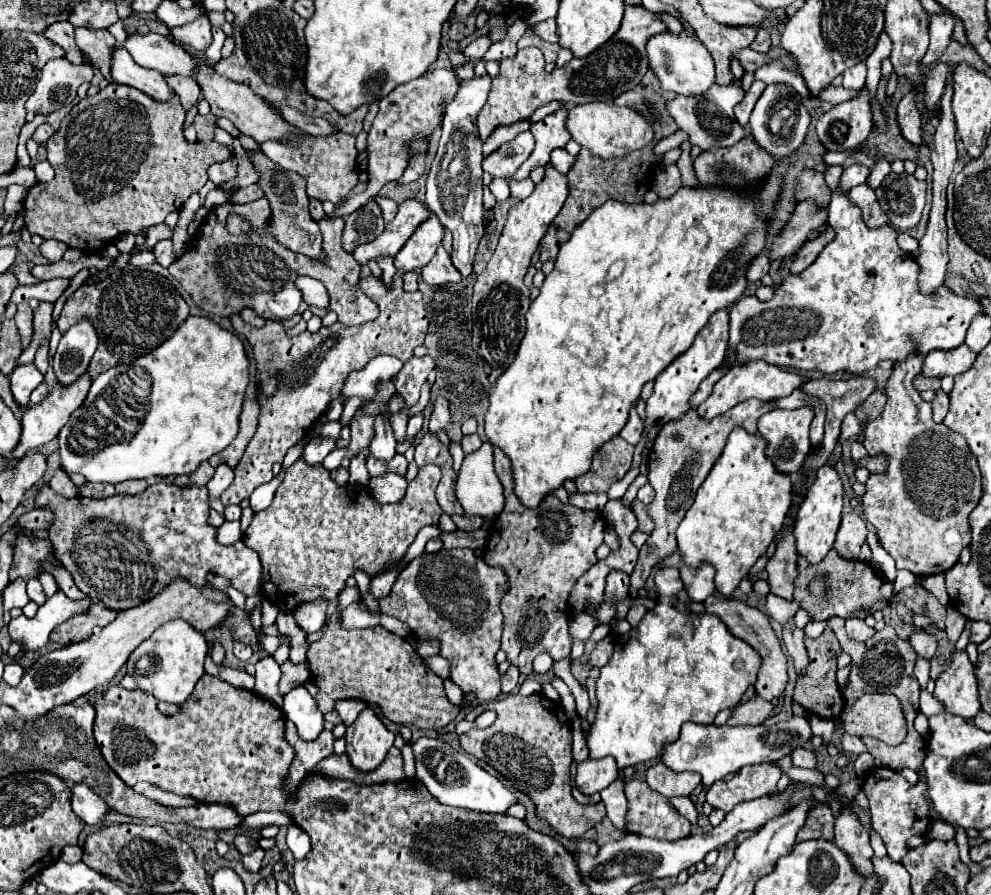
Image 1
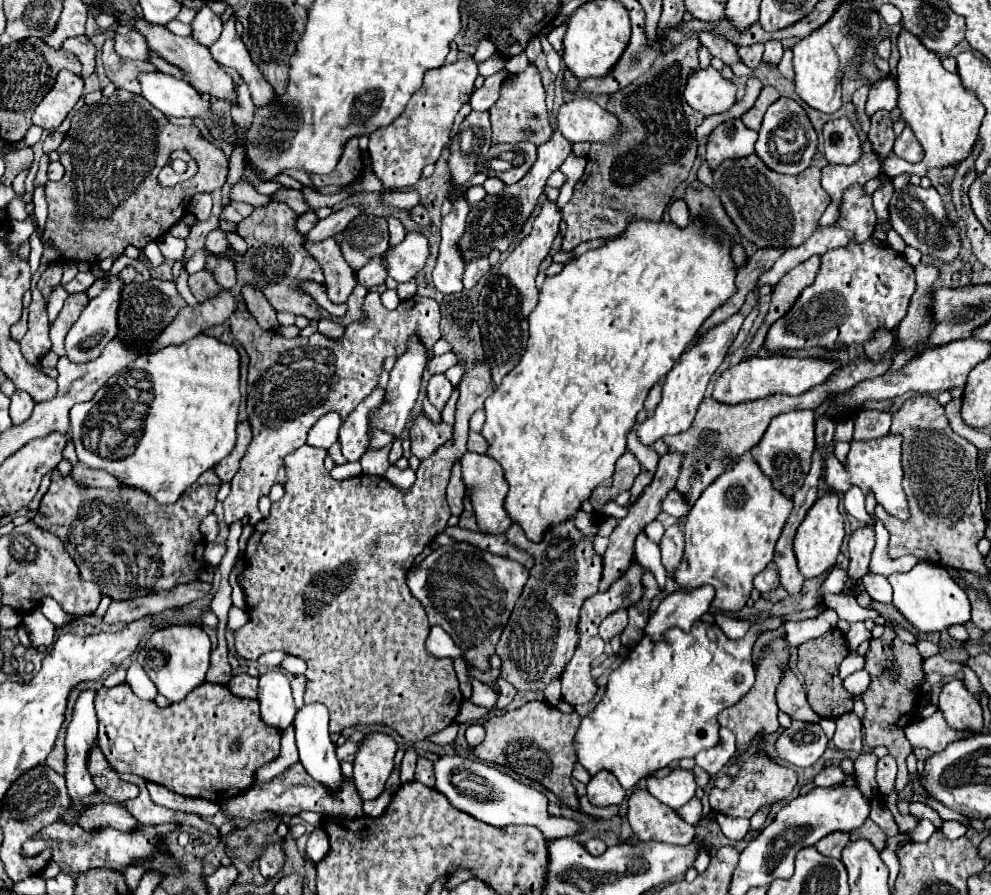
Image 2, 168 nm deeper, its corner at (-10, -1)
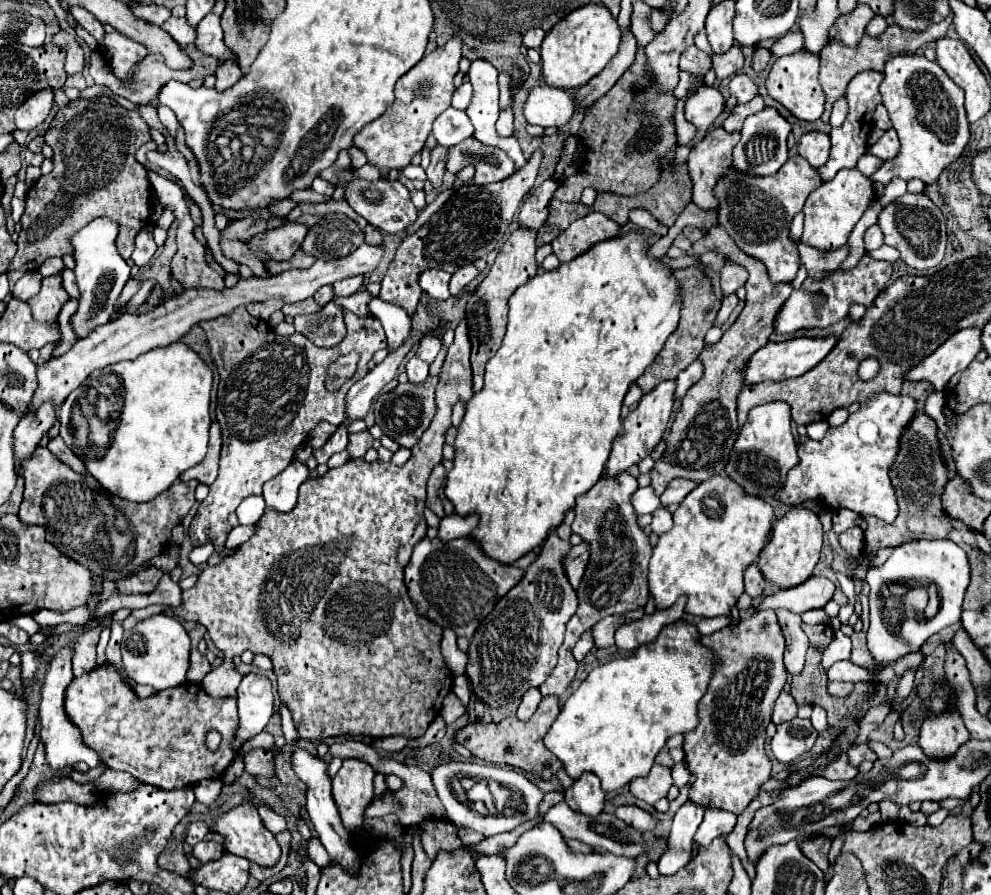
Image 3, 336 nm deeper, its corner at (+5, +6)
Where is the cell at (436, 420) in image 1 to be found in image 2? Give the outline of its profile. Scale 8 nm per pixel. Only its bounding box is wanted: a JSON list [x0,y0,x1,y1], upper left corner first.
[428,374,454,410]

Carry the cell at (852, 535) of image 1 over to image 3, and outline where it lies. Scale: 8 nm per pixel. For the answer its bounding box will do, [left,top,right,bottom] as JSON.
[839,527,865,557]

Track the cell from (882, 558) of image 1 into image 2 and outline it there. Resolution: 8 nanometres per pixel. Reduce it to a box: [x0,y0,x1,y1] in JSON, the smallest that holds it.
[888,562,970,632]

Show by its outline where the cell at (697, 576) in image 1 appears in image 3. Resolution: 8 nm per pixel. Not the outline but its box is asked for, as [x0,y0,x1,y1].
[615,597,687,651]

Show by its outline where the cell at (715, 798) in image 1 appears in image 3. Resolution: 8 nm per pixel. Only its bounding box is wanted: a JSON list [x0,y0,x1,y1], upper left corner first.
[685,609,785,815]

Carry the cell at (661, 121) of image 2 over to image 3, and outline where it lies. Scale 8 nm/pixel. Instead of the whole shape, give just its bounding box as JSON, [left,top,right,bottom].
[555,49,677,203]

